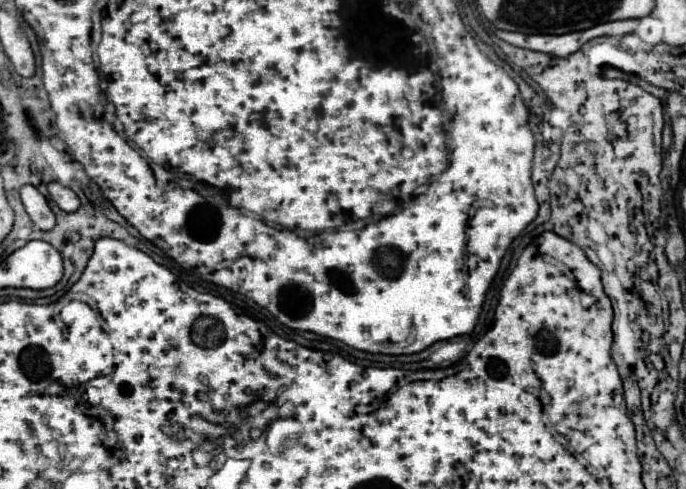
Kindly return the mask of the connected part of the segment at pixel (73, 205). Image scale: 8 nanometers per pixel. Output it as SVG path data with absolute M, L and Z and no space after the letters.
M51 182L47 186L47 190L49 190L51 198L57 202L57 206L61 210L65 210L65 212L77 212L79 210L79 198L71 188L67 188L67 186L59 184L59 182Z

